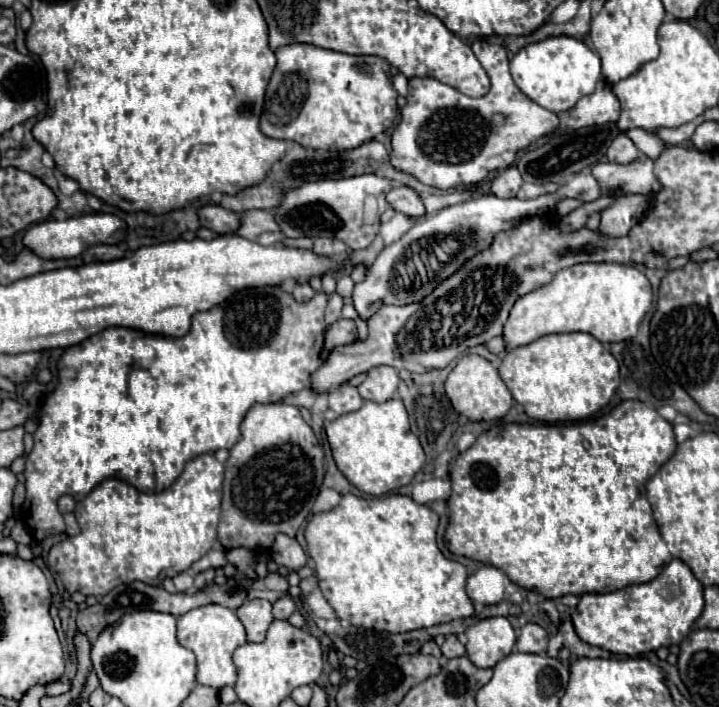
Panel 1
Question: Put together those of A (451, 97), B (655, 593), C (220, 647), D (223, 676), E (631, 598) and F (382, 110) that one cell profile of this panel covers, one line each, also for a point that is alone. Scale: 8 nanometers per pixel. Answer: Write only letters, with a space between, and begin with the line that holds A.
A
B E
C D
F

